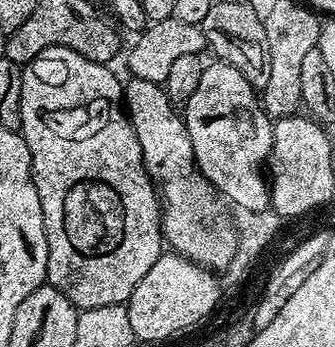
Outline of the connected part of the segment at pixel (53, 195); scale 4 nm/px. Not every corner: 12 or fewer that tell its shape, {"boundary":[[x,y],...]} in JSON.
{"boundary":[[22,64],[19,131],[76,307],[126,303],[165,251],[110,66]]}

